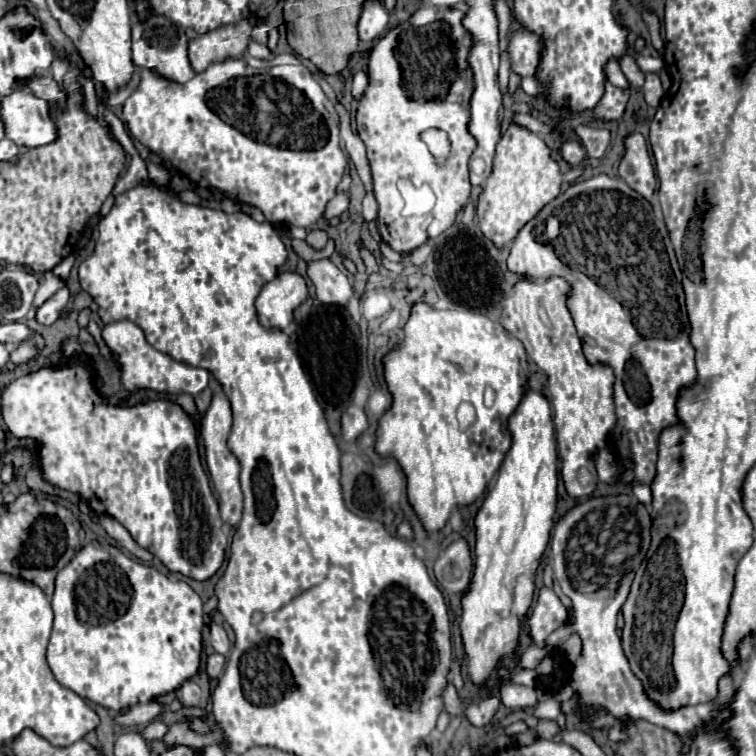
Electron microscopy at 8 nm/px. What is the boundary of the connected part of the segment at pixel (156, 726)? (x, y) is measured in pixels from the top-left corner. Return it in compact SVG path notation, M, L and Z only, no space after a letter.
M154 720L152 724L148 724L140 734L146 738L146 740L162 740L168 732L168 724L164 724L162 720Z

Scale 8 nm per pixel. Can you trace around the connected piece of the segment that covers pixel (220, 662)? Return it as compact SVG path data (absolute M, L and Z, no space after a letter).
M220 654L208 656L208 660L206 660L206 674L208 674L208 678L218 680L220 674L224 672L224 662L226 662L226 658L220 656Z

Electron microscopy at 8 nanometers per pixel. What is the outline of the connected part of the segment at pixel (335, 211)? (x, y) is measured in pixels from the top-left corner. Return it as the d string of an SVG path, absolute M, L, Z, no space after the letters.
M340 192L336 194L336 198L332 198L332 202L328 202L328 208L324 212L324 218L334 218L334 216L340 216L350 204L350 192Z

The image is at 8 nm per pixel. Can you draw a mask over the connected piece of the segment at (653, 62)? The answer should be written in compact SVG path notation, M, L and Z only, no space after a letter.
M632 54L634 56L634 60L636 60L636 64L638 64L638 68L642 70L642 72L656 72L656 70L660 70L662 68L662 58L646 58L646 56L640 56L640 54Z

